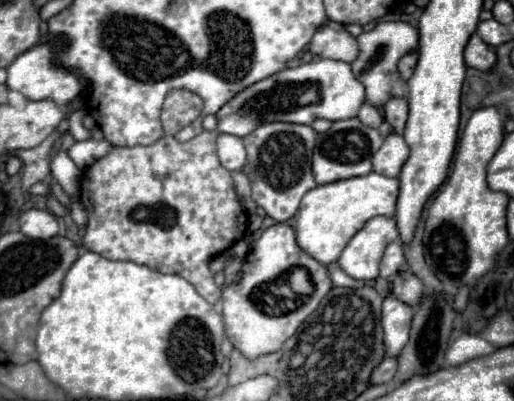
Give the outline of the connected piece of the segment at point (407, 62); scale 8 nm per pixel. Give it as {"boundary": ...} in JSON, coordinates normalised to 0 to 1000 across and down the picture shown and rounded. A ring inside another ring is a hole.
{"boundary":[[[805,127],[805,132],[794,132],[794,137],[786,137],[786,142],[778,147],[774,177],[778,177],[778,197],[782,197],[782,202],[794,202],[794,197],[802,192],[805,167],[809,167],[809,147],[813,147],[809,127]]]}

